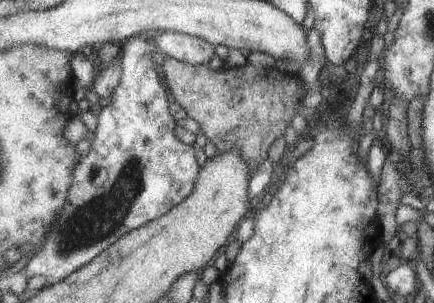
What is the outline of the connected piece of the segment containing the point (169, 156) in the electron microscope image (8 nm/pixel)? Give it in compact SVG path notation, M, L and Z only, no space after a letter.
M146 33L132 36L122 43L124 53L120 58L120 82L110 94L109 103L101 107L96 116L90 150L87 154L78 154L76 167L72 168L72 182L67 187L64 207L56 212L56 220L52 220L44 242L22 270L26 278L41 275L50 283L63 280L116 242L120 236L150 220L160 218L192 192L199 168L194 157L194 146L183 144L172 134L176 121L168 112L166 92L156 76L156 65L151 60L151 54L156 48L147 36Z

